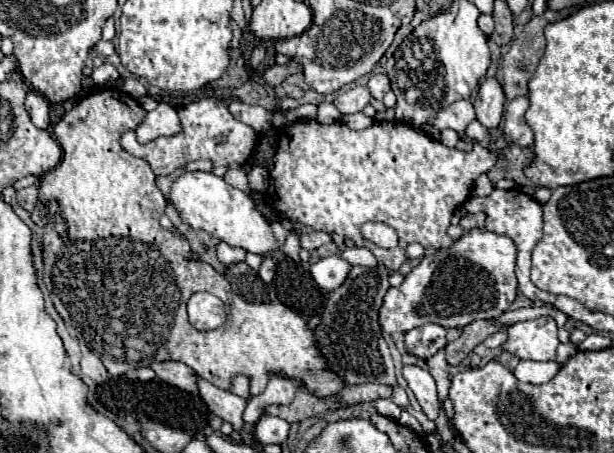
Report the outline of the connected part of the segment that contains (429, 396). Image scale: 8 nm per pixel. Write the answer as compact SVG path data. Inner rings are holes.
M407 365L407 367L403 367L403 377L407 379L409 389L415 393L423 413L431 421L435 421L441 411L441 401L437 399L437 387L435 387L431 373L417 365Z

